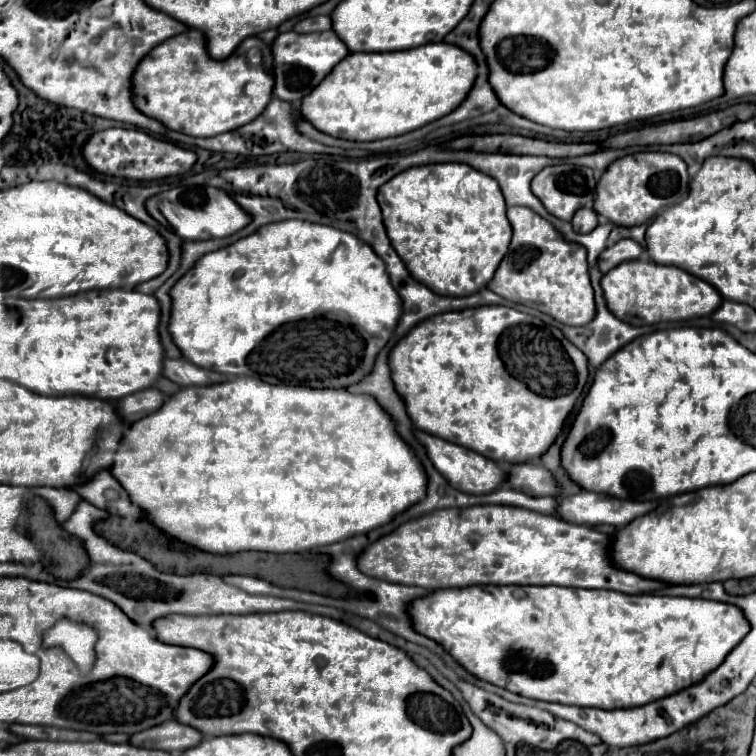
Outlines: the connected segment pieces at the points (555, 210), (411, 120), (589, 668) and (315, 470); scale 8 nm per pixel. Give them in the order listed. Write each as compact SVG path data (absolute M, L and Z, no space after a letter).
M552 165L552 167L544 167L534 179L532 179L532 191L534 195L542 201L542 205L546 207L546 211L558 219L570 221L574 217L574 213L588 205L594 195L596 195L596 179L594 179L594 171L588 167L578 167L578 165Z
M428 43L402 51L386 51L386 53L350 53L310 97L306 97L300 105L304 119L308 119L318 131L350 139L350 141L376 141L386 137L404 135L414 131L426 123L432 123L448 113L452 113L470 93L478 75L476 59L470 53L462 53L458 45L450 43Z
M476 585L476 587L464 587L464 589L438 589L438 591L430 593L428 597L412 601L410 615L414 621L414 629L418 629L418 633L424 633L426 637L438 641L472 675L478 675L484 681L490 681L492 685L504 687L512 693L518 693L518 695L524 695L530 699L542 699L542 701L554 701L554 703L578 705L578 707L600 707L600 709L638 707L638 705L646 705L650 701L662 699L666 695L678 693L678 691L686 689L688 685L696 685L708 673L712 673L714 667L722 665L726 655L750 633L750 623L746 623L742 609L738 609L736 605L730 605L730 603L722 603L722 601L690 599L690 597L662 597L662 595L622 595L622 593L610 593L610 591L564 589L564 587Z
M238 377L234 381L226 381L226 383L216 383L216 385L206 385L206 387L184 387L180 389L176 395L168 397L164 401L164 405L152 413L150 417L144 417L142 421L136 421L122 437L120 441L120 459L114 463L112 471L110 471L118 481L120 485L128 491L130 495L130 501L138 503L146 515L154 517L156 525L178 537L180 541L184 543L190 543L198 549L204 549L204 551L210 551L210 553L236 553L236 551L268 551L268 553L300 553L300 551L310 551L314 547L324 547L324 545L332 545L332 543L338 543L338 541L344 541L344 539L350 539L354 535L364 535L368 531L374 531L376 527L382 527L386 523L390 523L396 515L404 513L410 505L414 505L414 501L420 501L422 499L422 493L426 493L426 473L422 473L422 465L418 465L418 459L414 457L414 449L398 435L396 431L396 425L394 421L390 421L390 417L386 417L386 413L382 413L382 405L378 405L378 401L374 401L372 397L366 397L366 395L356 395L356 393L348 393L346 389L310 389L310 387L286 387L286 385L270 385L270 383L264 383L260 379L254 379L254 377Z

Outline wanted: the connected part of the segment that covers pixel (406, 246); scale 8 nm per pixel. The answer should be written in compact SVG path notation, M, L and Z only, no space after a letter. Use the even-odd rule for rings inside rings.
M432 163L410 167L380 187L378 203L386 233L398 257L404 261L412 277L438 295L464 297L484 289L496 273L504 253L508 251L512 227L506 217L506 203L498 183L486 173L478 173L464 163Z

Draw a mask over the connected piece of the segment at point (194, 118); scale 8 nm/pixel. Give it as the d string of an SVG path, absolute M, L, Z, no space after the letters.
M188 29L186 33L166 39L164 43L154 47L154 53L140 61L134 73L134 105L144 115L150 115L162 121L166 127L192 137L214 137L218 133L238 129L238 125L254 121L254 117L258 117L258 113L262 113L262 109L266 109L266 105L272 99L274 79L270 73L270 65L266 63L266 57L272 57L270 47L256 37L248 37L228 59L212 59L206 51L204 35L198 29Z

